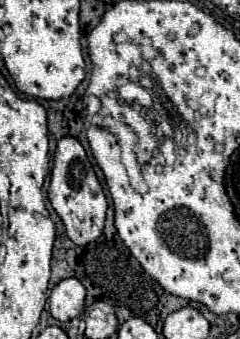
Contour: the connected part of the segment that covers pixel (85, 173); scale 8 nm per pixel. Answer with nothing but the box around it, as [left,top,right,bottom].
[48,137,108,247]

